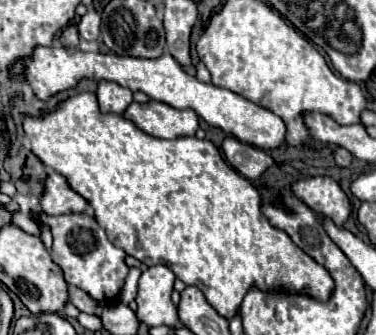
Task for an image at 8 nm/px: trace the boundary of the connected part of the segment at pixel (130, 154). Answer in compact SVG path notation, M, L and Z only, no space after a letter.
M77 93L65 101L61 101L51 113L39 113L37 117L31 117L31 115L25 115L23 117L23 131L25 131L25 137L31 141L31 151L37 155L37 159L41 163L45 163L47 167L51 167L53 171L61 173L69 187L79 193L81 197L87 199L87 203L91 205L93 209L93 217L95 221L105 229L109 241L113 241L113 245L117 245L119 249L123 249L127 255L133 255L137 257L141 263L145 265L167 265L169 269L173 269L173 273L187 285L195 285L201 289L201 293L205 295L205 299L209 301L209 305L213 309L217 309L219 315L231 319L245 293L255 285L255 287L261 287L261 289L287 289L291 293L307 293L315 299L329 299L331 291L333 291L333 279L329 277L327 269L317 265L309 255L305 255L297 245L293 245L291 237L273 227L265 215L261 213L261 195L259 191L243 177L239 175L231 165L227 165L227 161L221 157L221 153L217 151L217 147L207 141L207 139L197 139L197 137L177 137L177 139L157 139L153 135L147 135L145 131L141 131L133 121L129 121L127 117L123 115L117 115L117 113L101 113L99 111L99 103L97 103L97 95L95 93Z

